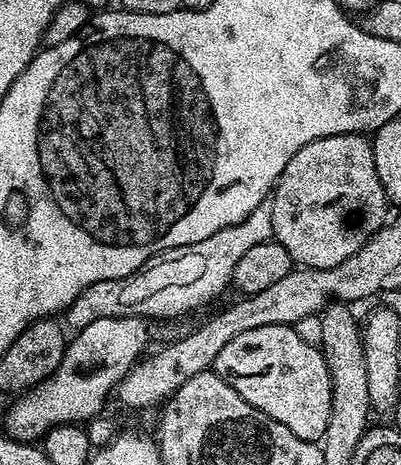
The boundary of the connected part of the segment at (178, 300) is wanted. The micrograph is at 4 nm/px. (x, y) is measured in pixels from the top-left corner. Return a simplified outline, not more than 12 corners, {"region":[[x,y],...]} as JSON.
{"region":[[272,204],[86,288],[73,331],[99,318],[180,318],[232,286],[273,241]]}

